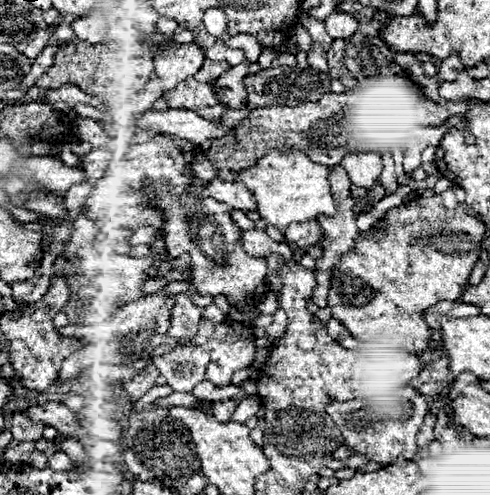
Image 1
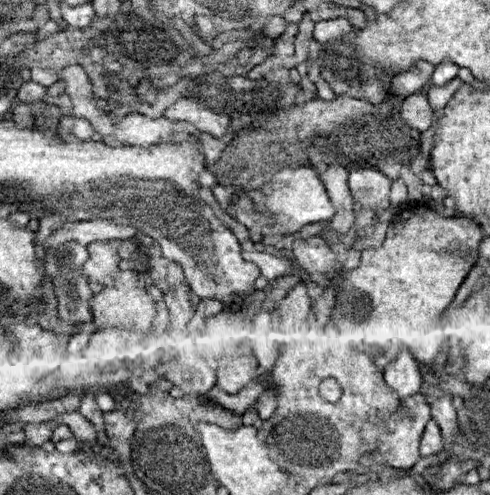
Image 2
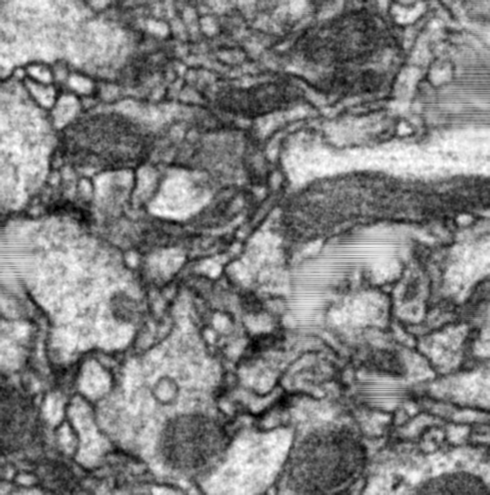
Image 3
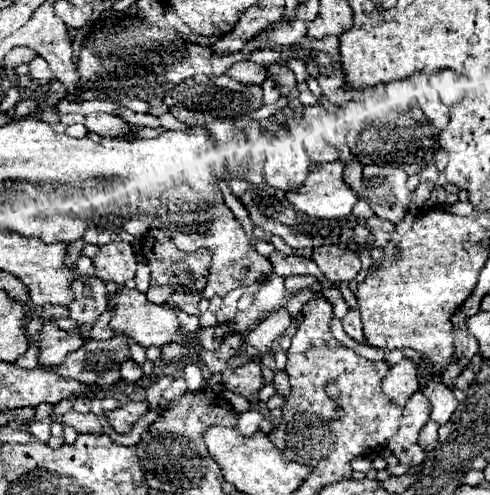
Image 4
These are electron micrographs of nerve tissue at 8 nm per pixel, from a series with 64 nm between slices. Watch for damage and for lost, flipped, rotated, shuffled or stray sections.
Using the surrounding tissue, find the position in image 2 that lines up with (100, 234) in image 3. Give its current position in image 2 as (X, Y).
(383, 235)

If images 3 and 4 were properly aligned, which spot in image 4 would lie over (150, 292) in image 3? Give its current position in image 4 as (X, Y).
(347, 290)

